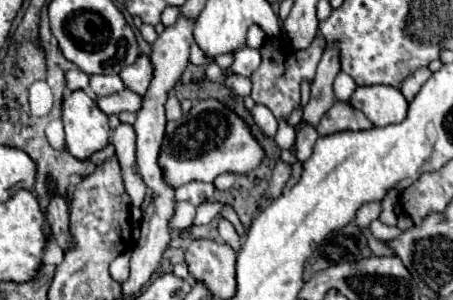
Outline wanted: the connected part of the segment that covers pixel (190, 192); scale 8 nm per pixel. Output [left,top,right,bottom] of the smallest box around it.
[176,181,216,205]

